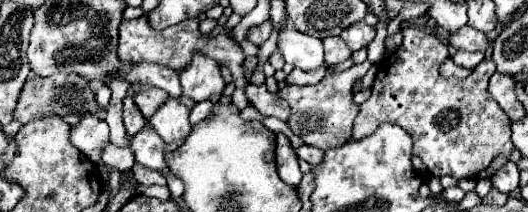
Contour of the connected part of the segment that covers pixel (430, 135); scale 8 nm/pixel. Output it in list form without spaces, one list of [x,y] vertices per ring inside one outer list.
[[[406,27],[402,29],[404,33],[404,43],[402,47],[392,53],[384,65],[380,67],[374,85],[372,85],[372,95],[360,105],[360,113],[354,121],[354,139],[362,139],[370,133],[376,131],[376,127],[384,121],[400,125],[406,133],[410,133],[414,141],[414,155],[424,161],[428,171],[436,177],[452,175],[456,179],[484,179],[496,173],[504,163],[510,161],[512,153],[512,141],[510,141],[510,119],[502,111],[502,107],[494,101],[494,97],[488,93],[488,81],[492,73],[496,71],[492,61],[482,61],[468,79],[444,79],[440,77],[438,69],[440,65],[448,59],[448,47],[430,33],[424,33],[422,29],[416,27]]]

